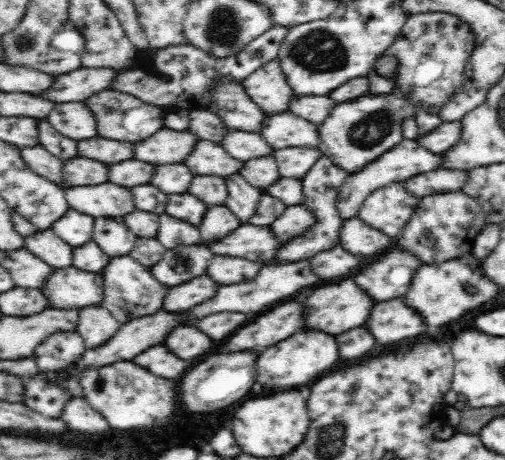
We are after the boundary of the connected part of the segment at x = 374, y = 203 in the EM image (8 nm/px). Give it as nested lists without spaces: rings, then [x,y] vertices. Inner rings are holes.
[[[404,182],[392,183],[373,191],[357,216],[385,235],[397,237],[417,209],[419,200],[406,190]]]

